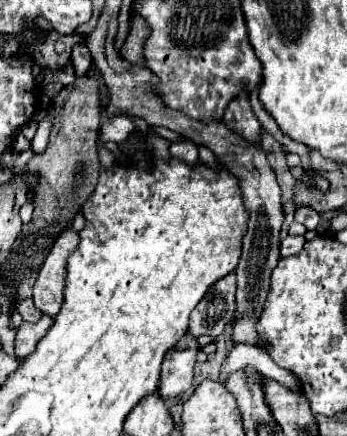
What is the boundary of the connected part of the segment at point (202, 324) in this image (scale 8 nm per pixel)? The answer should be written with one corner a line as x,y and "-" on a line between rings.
229,273
225,275
225,279
213,283
213,287
209,287
201,303
193,309
187,333
191,333
193,337
219,337
235,313
235,289
235,273

